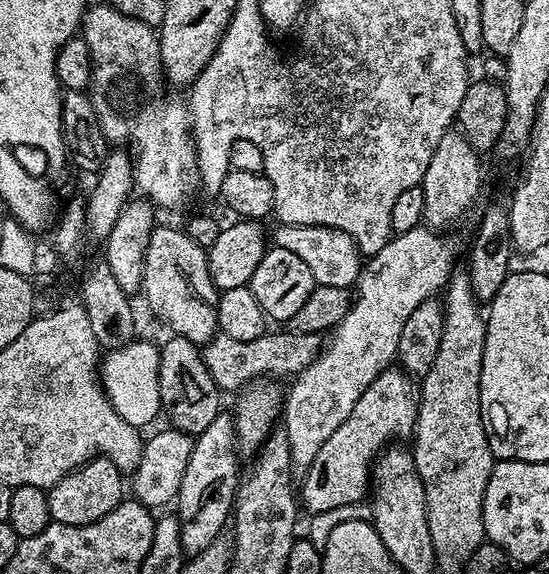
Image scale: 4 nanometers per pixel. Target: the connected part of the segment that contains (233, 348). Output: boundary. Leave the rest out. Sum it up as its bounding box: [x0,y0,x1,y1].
[202,329,323,393]

